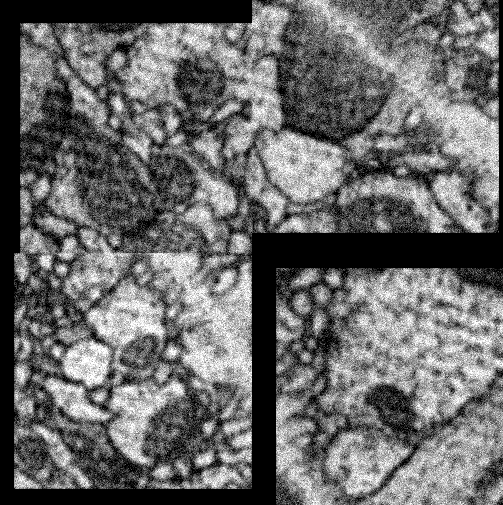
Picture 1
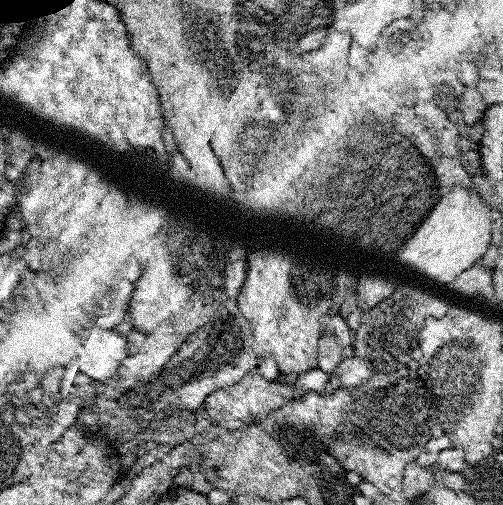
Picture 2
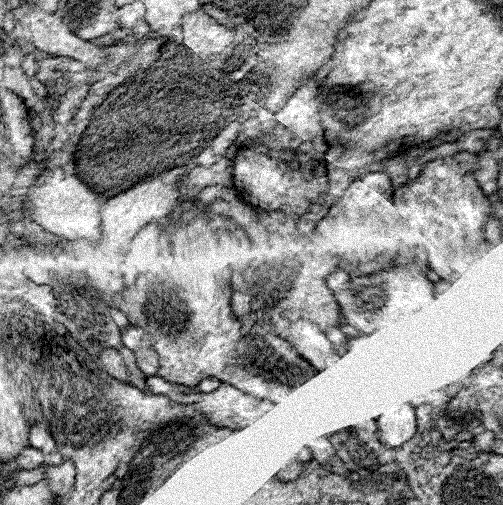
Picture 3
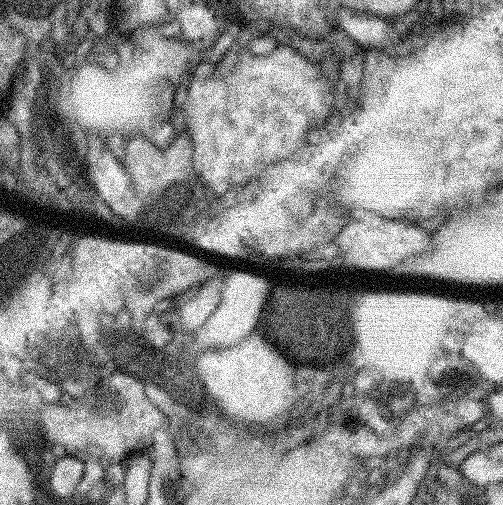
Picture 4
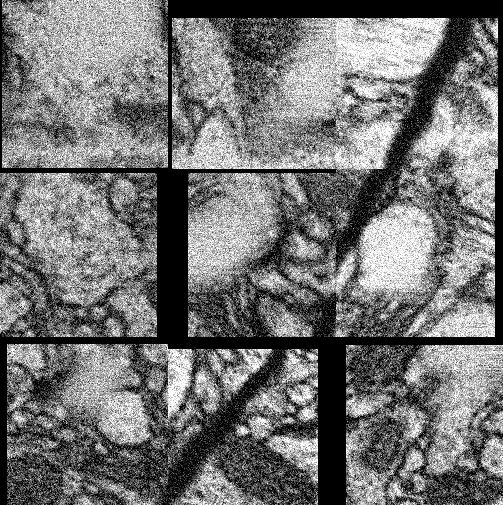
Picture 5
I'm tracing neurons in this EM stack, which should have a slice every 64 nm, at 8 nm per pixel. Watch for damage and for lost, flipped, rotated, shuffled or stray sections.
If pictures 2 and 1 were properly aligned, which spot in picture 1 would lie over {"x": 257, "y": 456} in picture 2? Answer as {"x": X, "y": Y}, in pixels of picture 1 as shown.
{"x": 32, "y": 67}

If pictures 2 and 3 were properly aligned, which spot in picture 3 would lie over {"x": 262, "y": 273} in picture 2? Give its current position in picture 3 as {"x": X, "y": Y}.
{"x": 217, "y": 309}

